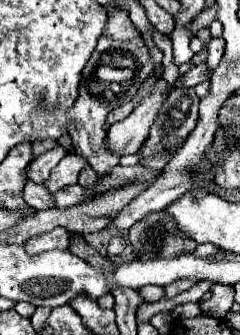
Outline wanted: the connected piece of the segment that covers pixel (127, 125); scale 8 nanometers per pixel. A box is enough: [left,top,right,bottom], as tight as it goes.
[107,78,167,156]

